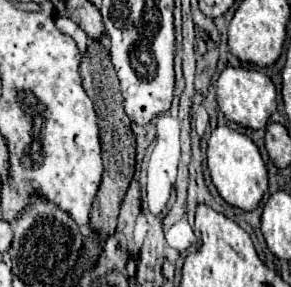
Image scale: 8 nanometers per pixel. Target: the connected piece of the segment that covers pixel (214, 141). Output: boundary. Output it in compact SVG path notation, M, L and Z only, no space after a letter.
M218 126L208 140L206 160L212 184L226 204L244 212L252 212L258 208L264 192L268 190L268 172L258 146L246 134L240 134L228 126Z

